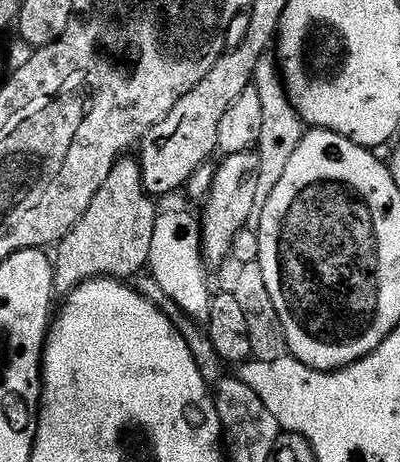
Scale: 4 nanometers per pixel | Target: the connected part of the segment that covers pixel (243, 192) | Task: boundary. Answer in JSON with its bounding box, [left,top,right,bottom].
[199,150,259,267]

